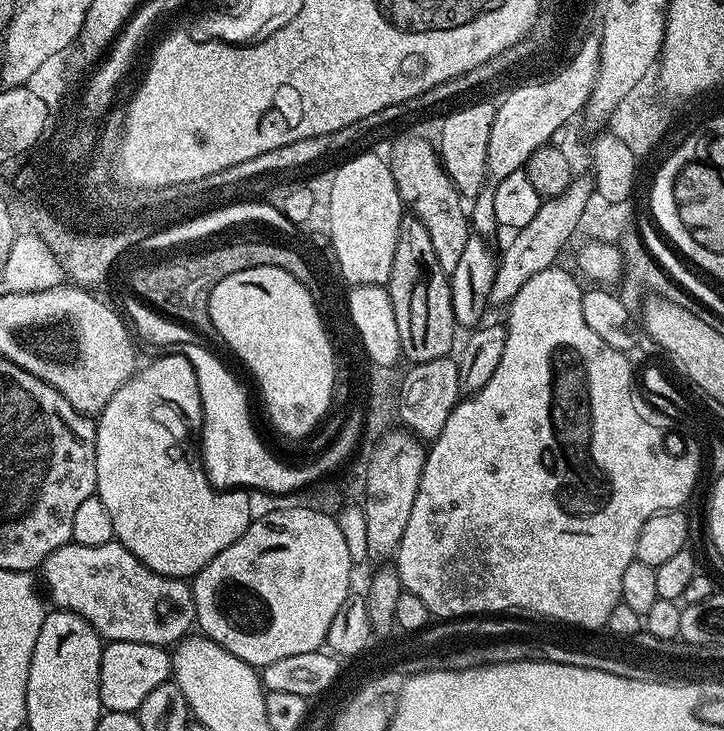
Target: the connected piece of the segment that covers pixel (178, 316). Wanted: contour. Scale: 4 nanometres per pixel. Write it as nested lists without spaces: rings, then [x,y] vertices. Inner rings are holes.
[[[240,240],[237,244],[224,244],[221,248],[210,249],[209,252],[196,252],[193,256],[180,256],[177,260],[160,258],[157,266],[140,272],[139,276],[136,276],[136,288],[139,288],[139,299],[145,304],[151,305],[158,312],[188,325],[200,334],[211,333],[213,327],[212,319],[208,313],[208,299],[214,286],[218,286],[218,282],[222,282],[222,278],[230,278],[230,274],[238,274],[238,270],[252,270],[254,266],[262,266],[263,264],[273,264],[278,270],[286,270],[286,274],[298,278],[298,282],[303,284],[310,282],[307,269],[303,264],[300,264],[300,260],[297,260],[292,252],[286,250],[286,246],[282,242],[271,244],[268,240]]]

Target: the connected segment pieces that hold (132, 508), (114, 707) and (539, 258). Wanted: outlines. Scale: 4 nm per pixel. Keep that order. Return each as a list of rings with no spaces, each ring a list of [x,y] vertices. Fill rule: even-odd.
[[[160,354],[160,357],[149,368],[141,367],[131,380],[127,380],[119,388],[114,398],[110,398],[110,402],[98,414],[96,420],[96,469],[98,470],[96,495],[99,496],[102,506],[106,506],[110,514],[110,522],[114,522],[115,543],[126,546],[126,550],[130,550],[130,554],[134,554],[134,558],[138,558],[138,562],[142,562],[154,574],[188,580],[198,575],[215,556],[222,554],[226,546],[234,546],[234,542],[238,542],[238,538],[246,534],[246,530],[253,522],[254,511],[252,512],[252,500],[248,497],[251,495],[247,491],[213,488],[208,480],[208,475],[204,473],[202,452],[198,447],[200,429],[204,426],[204,411],[198,394],[198,378],[194,374],[194,366],[190,366],[190,362],[186,362],[184,356],[164,355],[168,354]]]
[[[113,640],[104,644],[100,663],[100,707],[109,712],[131,712],[150,695],[154,686],[169,683],[172,674],[172,658],[167,647],[142,642]]]
[[[573,179],[572,185],[562,195],[545,199],[538,214],[534,214],[530,226],[519,228],[513,235],[516,237],[505,246],[504,253],[499,253],[494,286],[490,286],[488,295],[489,305],[511,304],[518,290],[522,290],[522,286],[526,286],[534,274],[553,267],[559,261],[556,259],[560,256],[560,250],[572,235],[577,235],[580,222],[590,204],[590,184],[587,179],[584,180]]]

